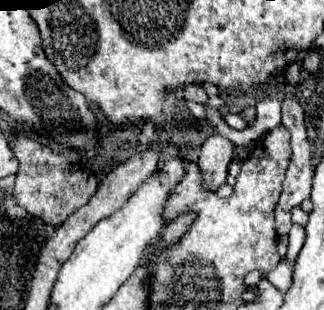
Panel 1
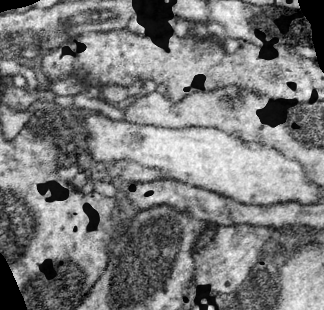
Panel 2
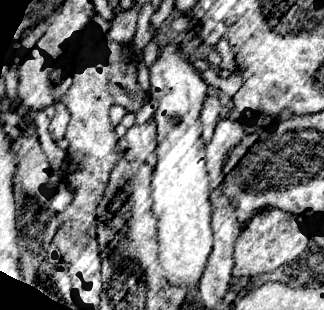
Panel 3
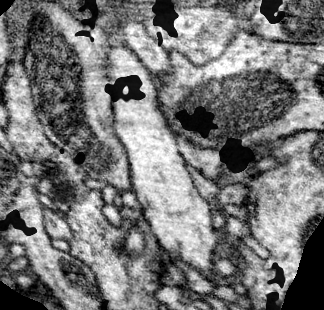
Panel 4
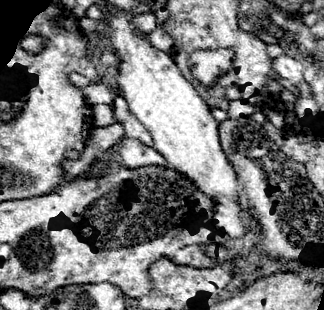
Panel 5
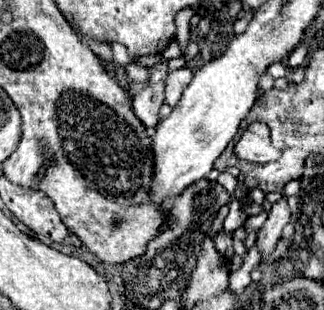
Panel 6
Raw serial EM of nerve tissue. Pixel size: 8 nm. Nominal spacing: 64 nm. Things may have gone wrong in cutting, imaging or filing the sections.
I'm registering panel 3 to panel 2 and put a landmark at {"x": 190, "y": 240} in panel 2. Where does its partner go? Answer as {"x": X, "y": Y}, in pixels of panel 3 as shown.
{"x": 262, "y": 196}

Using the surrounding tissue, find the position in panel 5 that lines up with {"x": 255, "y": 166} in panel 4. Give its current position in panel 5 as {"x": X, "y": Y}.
{"x": 91, "y": 160}

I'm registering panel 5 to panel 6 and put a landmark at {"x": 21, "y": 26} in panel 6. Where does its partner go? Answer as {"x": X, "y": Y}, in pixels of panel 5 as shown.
{"x": 15, "y": 239}

